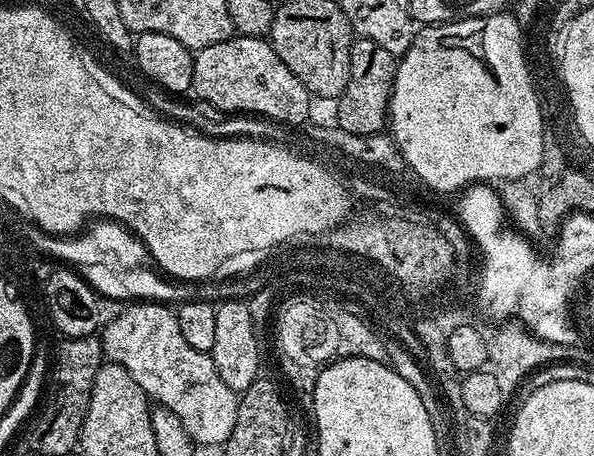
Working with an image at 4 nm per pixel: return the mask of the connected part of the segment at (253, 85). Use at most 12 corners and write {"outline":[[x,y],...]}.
{"outline":[[267,39],[193,55],[191,91],[293,126],[313,103]]}

